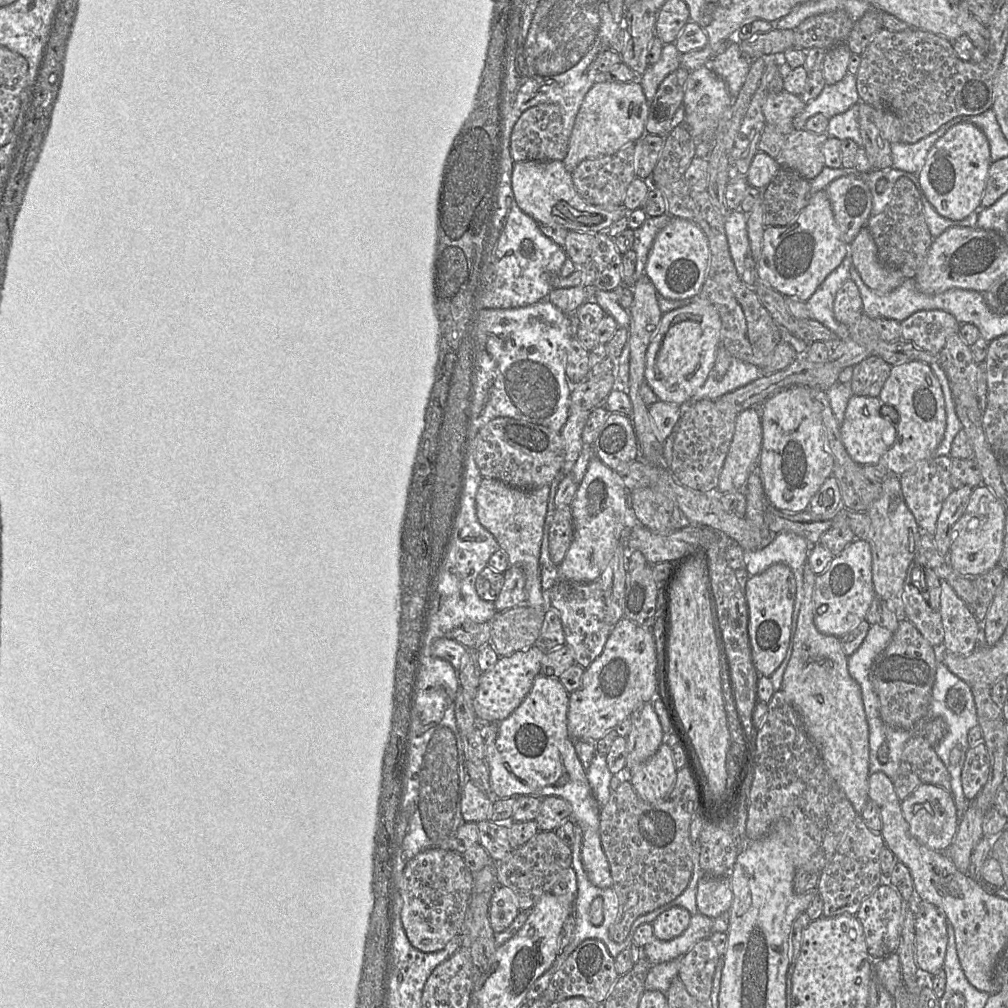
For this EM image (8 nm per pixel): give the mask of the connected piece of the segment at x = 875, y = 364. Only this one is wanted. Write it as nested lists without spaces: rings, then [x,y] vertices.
[[[870,355],[853,366],[850,387],[854,395],[878,397],[887,381],[892,365],[877,355]]]

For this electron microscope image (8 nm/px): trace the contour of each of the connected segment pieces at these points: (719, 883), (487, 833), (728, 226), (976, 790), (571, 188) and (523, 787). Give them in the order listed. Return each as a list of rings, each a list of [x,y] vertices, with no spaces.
[[[702,877],[697,885],[696,902],[699,913],[712,919],[729,911],[733,902],[730,878]]]
[[[485,820],[477,823],[477,829],[479,844],[487,851],[495,863],[512,852],[508,824]]]
[[[741,210],[730,211],[724,220],[724,228],[730,256],[737,274],[741,277],[745,271],[744,263],[750,248],[747,214]]]
[[[985,742],[968,749],[963,764],[961,779],[965,797],[972,801],[981,792],[988,780],[989,752]]]
[[[561,160],[558,161],[524,161],[514,163],[513,172],[512,172],[512,189],[515,196],[515,200],[519,208],[531,218],[533,218],[538,224],[547,224],[547,225],[559,225],[566,228],[568,231],[577,231],[584,233],[601,233],[606,232],[607,229],[617,220],[627,215],[627,212],[631,210],[626,210],[622,205],[621,206],[595,206],[586,202],[577,192],[573,181],[572,174],[568,171],[564,165],[564,162]]]
[[[538,674],[521,704],[498,723],[494,743],[487,746],[485,761],[496,798],[530,795],[543,799],[558,796],[571,805],[571,818],[581,829],[581,861],[590,882],[599,888],[611,888],[610,865],[600,838],[600,810],[569,737],[567,713],[569,694],[558,678]]]

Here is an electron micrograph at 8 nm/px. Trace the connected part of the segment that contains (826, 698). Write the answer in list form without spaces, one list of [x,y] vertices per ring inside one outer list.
[[[807,563],[803,570],[803,595],[792,654],[784,671],[781,690],[796,709],[833,779],[861,814],[869,799],[869,727],[861,688],[848,671],[848,657],[840,639],[819,632],[814,624],[816,576]]]

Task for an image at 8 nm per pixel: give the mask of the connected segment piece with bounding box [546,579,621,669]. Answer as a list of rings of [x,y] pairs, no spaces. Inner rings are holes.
[[[560,579],[551,589],[546,590],[548,601],[561,617],[566,644],[574,655],[575,664],[588,668],[603,652],[605,644],[616,624],[621,619],[615,619],[606,604],[605,591],[600,580],[582,583]]]

